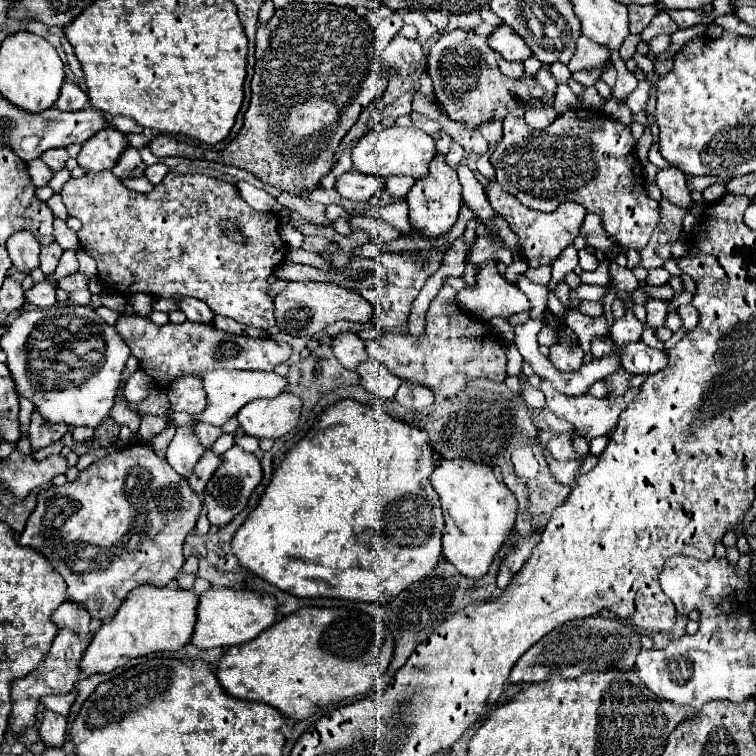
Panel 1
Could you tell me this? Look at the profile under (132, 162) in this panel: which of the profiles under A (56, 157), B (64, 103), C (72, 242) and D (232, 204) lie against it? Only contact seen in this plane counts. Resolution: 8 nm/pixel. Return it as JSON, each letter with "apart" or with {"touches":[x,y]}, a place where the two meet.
{"A":"apart","B":"apart","C":"apart","D":{"touches":[116,176]}}

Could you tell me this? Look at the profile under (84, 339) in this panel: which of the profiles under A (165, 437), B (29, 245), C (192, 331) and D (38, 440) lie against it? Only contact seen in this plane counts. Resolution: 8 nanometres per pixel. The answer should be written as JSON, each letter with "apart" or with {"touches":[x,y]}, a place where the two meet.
{"A":"apart","B":"apart","C":{"touches":[122,339]},"D":{"touches":[50,421]}}

